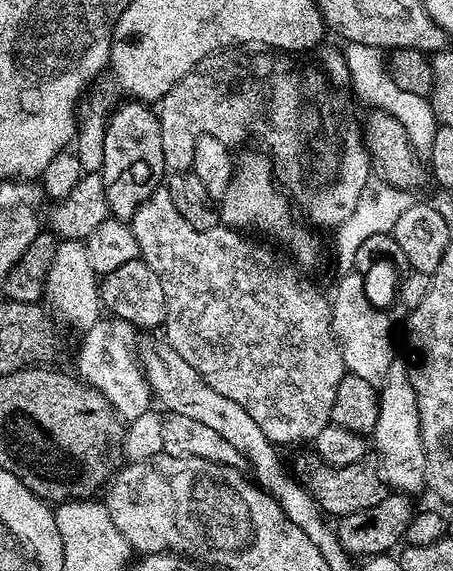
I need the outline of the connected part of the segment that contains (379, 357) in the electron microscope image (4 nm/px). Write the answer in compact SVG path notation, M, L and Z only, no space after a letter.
M353 269L339 276L336 292L331 292L332 335L340 347L344 370L347 374L366 377L376 383L383 380L397 362L396 343L392 340L392 319L387 310L380 310L366 299L363 274Z

